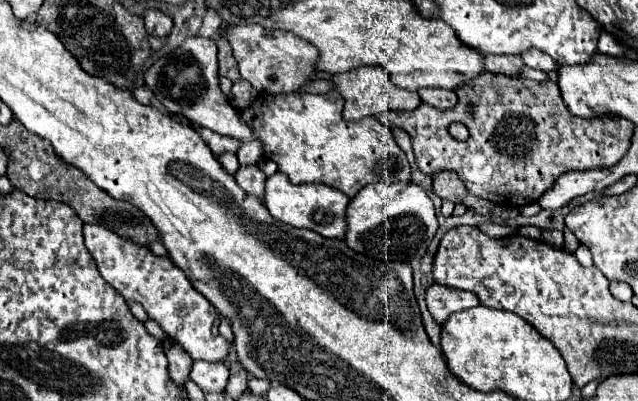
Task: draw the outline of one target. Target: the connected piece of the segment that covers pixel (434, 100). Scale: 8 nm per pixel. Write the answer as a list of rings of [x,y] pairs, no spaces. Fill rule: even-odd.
[[[419,90],[419,96],[425,104],[431,104],[439,110],[451,110],[457,104],[457,94],[451,90]]]

